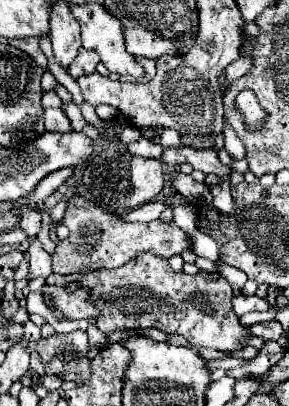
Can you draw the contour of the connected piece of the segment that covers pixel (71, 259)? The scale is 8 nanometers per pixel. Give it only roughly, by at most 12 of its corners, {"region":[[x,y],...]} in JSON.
{"region":[[73,197],[53,273],[115,269],[191,249],[175,223],[119,223]]}

